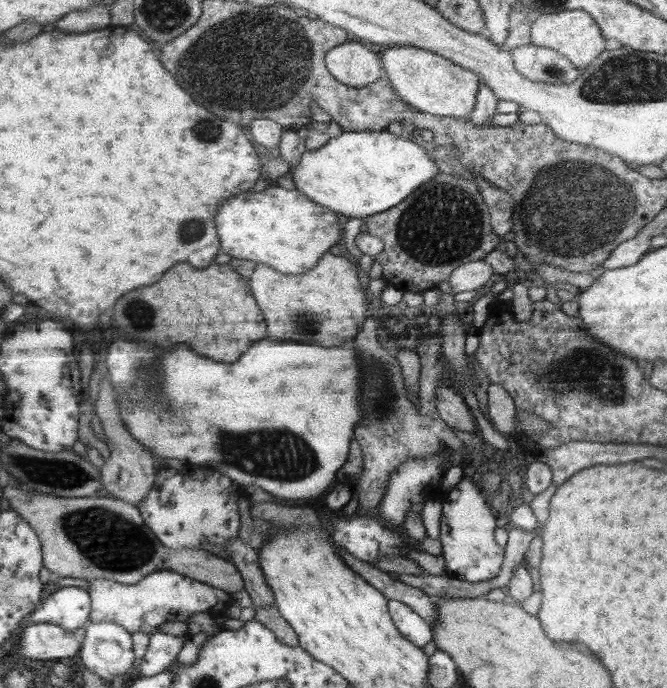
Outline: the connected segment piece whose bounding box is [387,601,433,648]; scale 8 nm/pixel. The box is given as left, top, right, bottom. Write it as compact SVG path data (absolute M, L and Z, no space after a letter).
M388 601L387 609L394 626L412 644L423 648L430 640L433 640L431 626L407 604L400 601Z

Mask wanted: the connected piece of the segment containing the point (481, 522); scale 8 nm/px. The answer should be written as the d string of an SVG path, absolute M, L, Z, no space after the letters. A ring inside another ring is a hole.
M468 477L462 480L442 498L440 536L442 556L445 560L446 575L450 578L483 584L500 572L505 549L494 539L496 516L481 488Z

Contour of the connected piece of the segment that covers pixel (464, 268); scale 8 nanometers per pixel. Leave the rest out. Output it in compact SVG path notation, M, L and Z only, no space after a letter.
M483 259L456 267L450 275L449 283L451 292L456 294L467 290L483 291L493 280L492 267Z

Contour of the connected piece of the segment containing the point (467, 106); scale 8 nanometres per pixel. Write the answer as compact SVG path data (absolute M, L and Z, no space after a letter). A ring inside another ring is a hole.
M390 46L382 56L384 78L390 81L392 90L407 104L414 108L433 114L435 117L454 117L466 118L475 107L476 95L480 80L482 79L472 70L466 70L464 67L440 56L429 50L415 50L399 48L399 46Z

